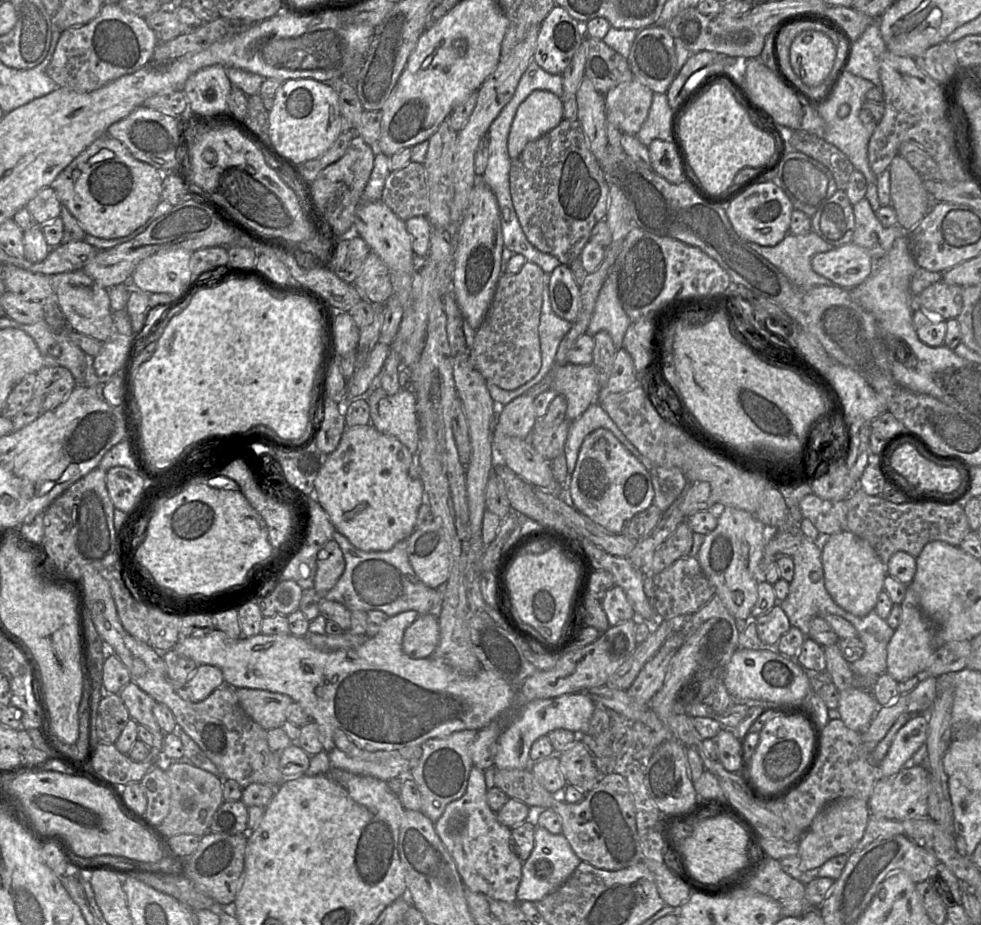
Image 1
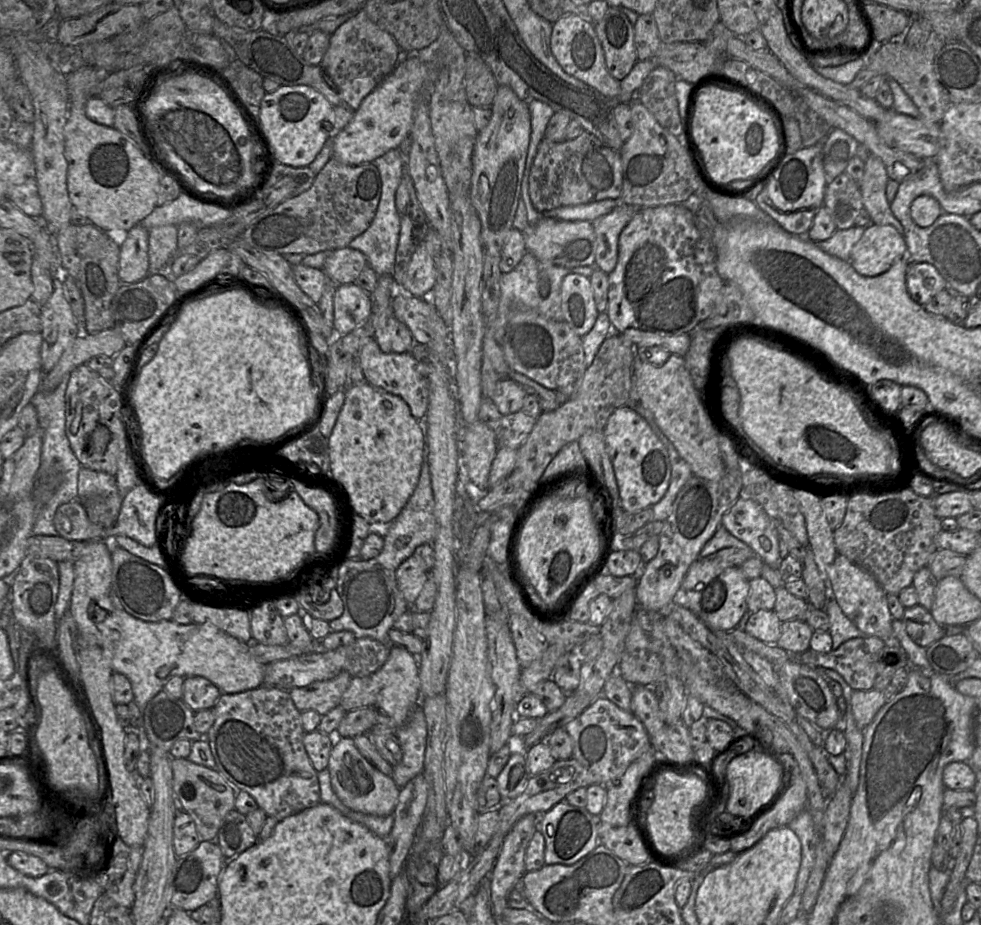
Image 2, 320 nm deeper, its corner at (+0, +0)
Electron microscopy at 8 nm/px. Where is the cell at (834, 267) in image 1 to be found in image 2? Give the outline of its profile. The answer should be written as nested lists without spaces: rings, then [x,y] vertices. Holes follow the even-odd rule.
[[[871,223],[852,247],[849,262],[858,274],[873,277],[902,257],[907,257],[904,236],[890,225]]]

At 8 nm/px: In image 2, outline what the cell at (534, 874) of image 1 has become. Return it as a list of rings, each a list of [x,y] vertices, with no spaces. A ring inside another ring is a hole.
[[[563,800],[540,815],[537,831],[541,831],[545,839],[545,864],[572,865],[599,844],[599,816],[590,814],[585,807],[573,806]]]

